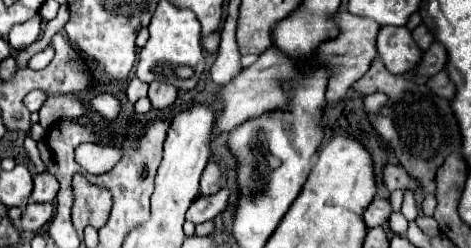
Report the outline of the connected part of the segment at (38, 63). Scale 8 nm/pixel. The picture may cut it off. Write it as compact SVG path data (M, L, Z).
M48 46L44 52L40 52L35 54L30 60L29 60L29 67L34 70L40 70L43 69L50 63L52 58L54 57L54 49L50 46Z

